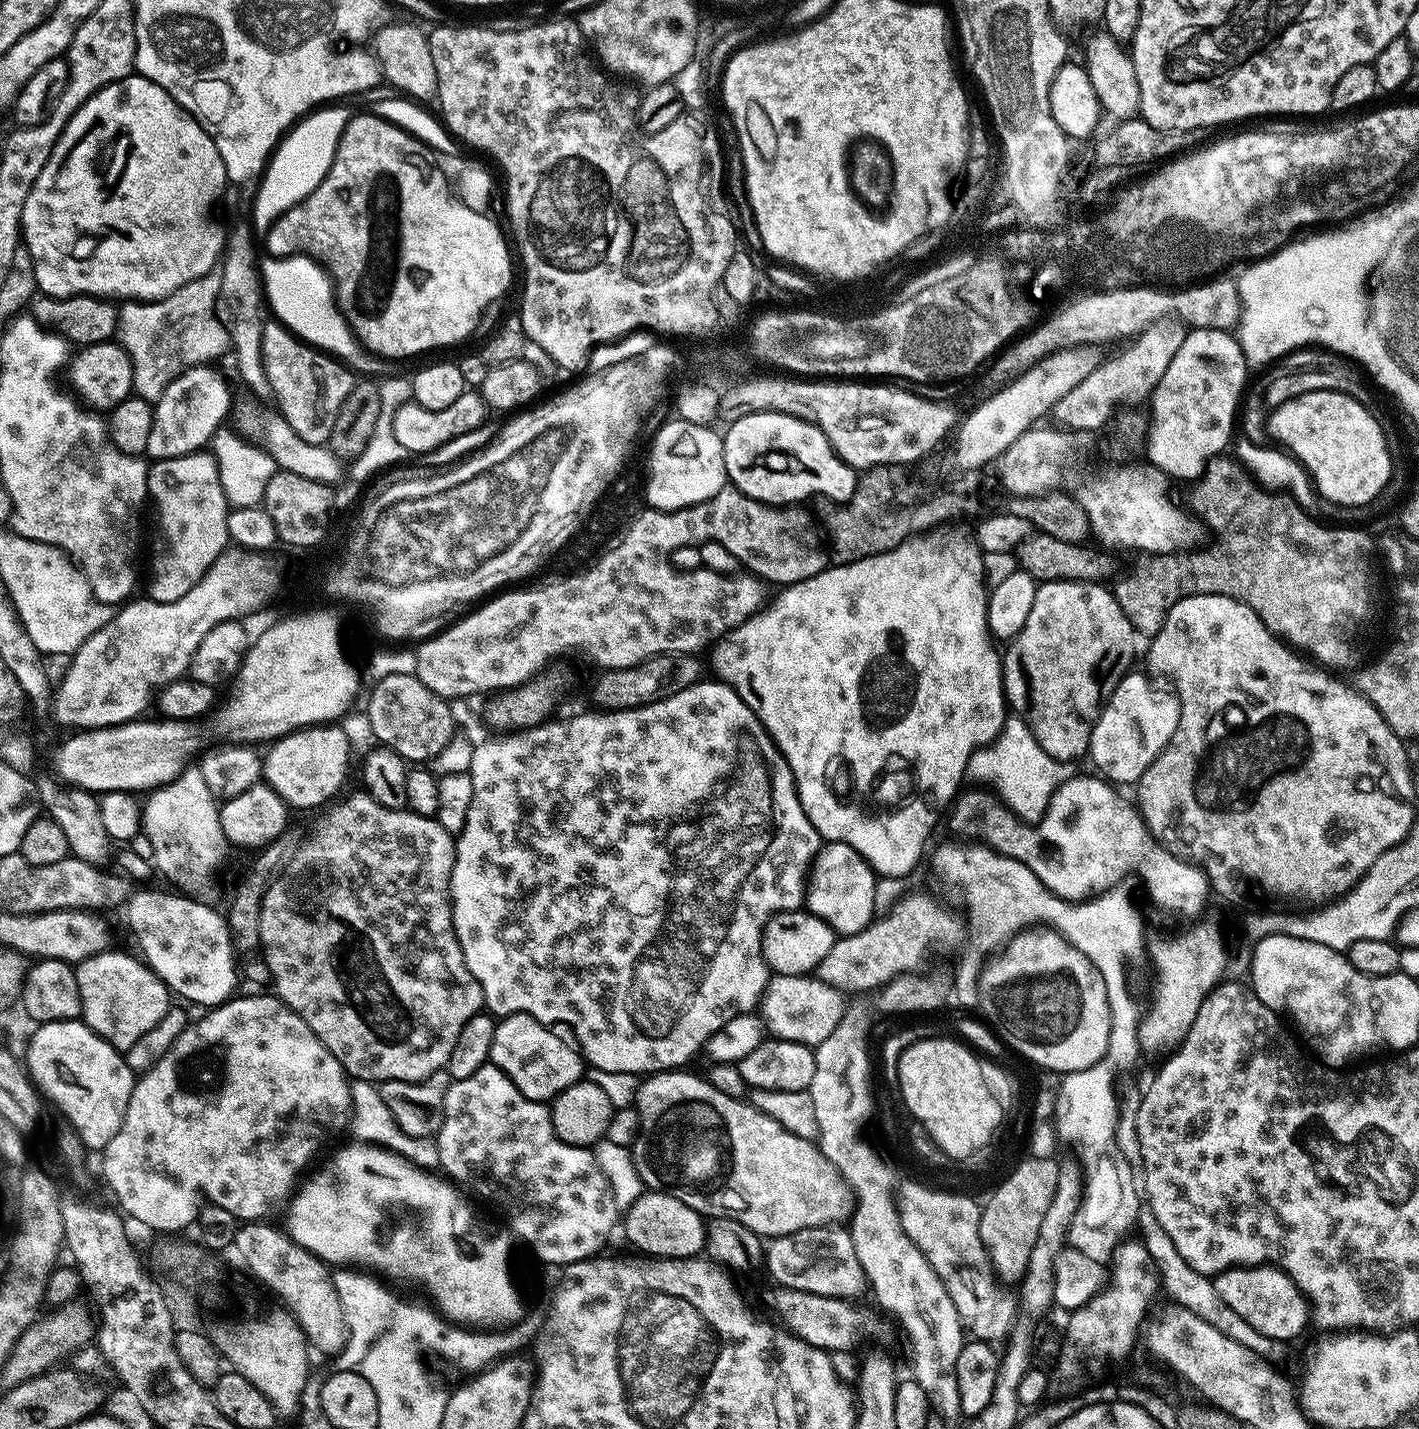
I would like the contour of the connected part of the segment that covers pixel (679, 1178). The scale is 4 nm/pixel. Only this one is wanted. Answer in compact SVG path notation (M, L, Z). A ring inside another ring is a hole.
M673 1070L671 1072L657 1072L641 1080L644 1081L641 1082L640 1089L636 1092L636 1101L634 1101L636 1113L640 1116L640 1131L637 1132L636 1141L632 1144L630 1151L632 1161L645 1189L669 1192L674 1198L686 1202L686 1206L690 1206L690 1210L699 1212L705 1218L728 1216L731 1220L742 1222L742 1226L754 1230L761 1238L785 1236L807 1228L836 1226L852 1216L854 1212L852 1189L844 1180L843 1174L823 1156L813 1141L790 1134L782 1125L774 1122L774 1118L759 1112L747 1099L739 1100L738 1098L730 1098L730 1094L722 1094L722 1090L718 1090L708 1083L703 1075L691 1076L688 1070Z

